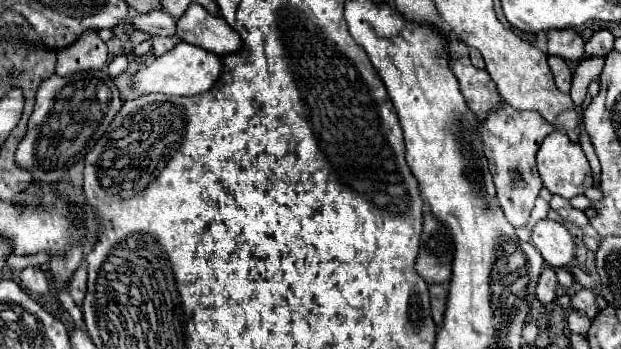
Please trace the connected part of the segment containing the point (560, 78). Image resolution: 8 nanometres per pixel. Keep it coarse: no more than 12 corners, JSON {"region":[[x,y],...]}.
{"region":[[549,56],[549,68],[561,92],[571,88],[571,70],[559,56]]}

